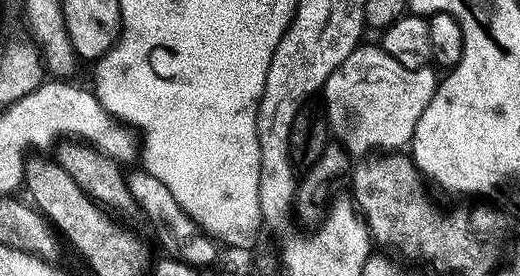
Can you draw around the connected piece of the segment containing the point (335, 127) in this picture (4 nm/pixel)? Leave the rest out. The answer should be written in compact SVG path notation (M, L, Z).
M363 44L349 51L324 83L324 113L333 141L354 160L366 160L379 152L405 151L405 146L407 149L413 143L416 128L424 112L428 112L439 85L437 69L404 68L404 64L392 60L377 45Z

